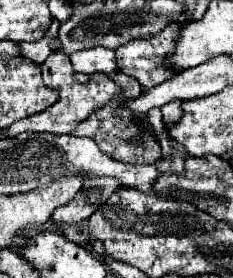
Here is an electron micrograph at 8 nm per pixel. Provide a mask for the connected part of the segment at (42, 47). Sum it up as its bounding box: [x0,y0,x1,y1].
[20,19,60,65]

